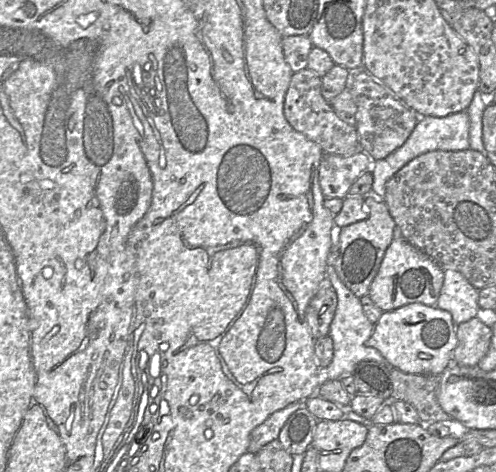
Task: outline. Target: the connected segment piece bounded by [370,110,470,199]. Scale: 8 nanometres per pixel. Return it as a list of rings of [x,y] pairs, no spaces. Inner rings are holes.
[[[467,111],[456,112],[445,117],[420,116],[415,128],[407,140],[387,157],[372,161],[373,183],[371,193],[377,198],[384,199],[386,183],[404,165],[415,157],[431,151],[459,151],[470,148],[469,144],[469,116]]]

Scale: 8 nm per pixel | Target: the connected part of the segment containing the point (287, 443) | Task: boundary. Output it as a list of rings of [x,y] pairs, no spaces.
[[[307,408],[294,412],[282,427],[278,440],[292,456],[304,454],[311,446],[318,420]]]

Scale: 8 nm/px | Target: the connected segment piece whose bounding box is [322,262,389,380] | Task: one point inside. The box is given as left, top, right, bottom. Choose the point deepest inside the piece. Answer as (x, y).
(350, 329)

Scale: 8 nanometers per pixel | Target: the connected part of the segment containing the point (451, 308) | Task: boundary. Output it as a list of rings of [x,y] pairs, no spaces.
[[[444,269],[444,280],[436,306],[448,311],[453,322],[458,325],[479,313],[478,292],[460,272]]]

